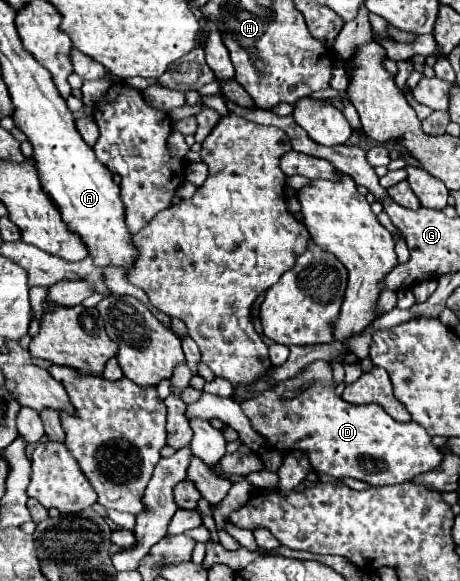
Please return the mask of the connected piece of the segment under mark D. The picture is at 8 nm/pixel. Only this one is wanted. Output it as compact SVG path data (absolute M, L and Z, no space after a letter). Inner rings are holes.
M326 360L312 362L294 378L240 400L240 408L272 450L280 448L286 454L304 452L316 472L334 478L356 478L372 486L400 484L442 462L440 450L432 446L426 430L414 420L398 422L378 404L356 406L342 400L336 394L332 366ZM282 392L292 392L294 396L282 398Z

